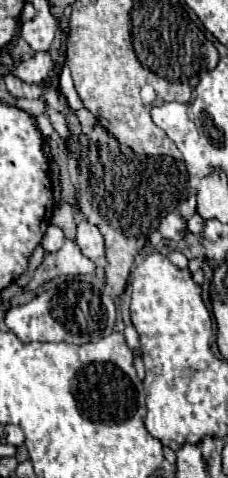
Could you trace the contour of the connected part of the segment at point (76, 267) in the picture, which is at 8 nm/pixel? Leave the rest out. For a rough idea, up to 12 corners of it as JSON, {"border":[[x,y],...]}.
{"border":[[74,241],[48,253],[28,289],[58,277],[94,273]]}

